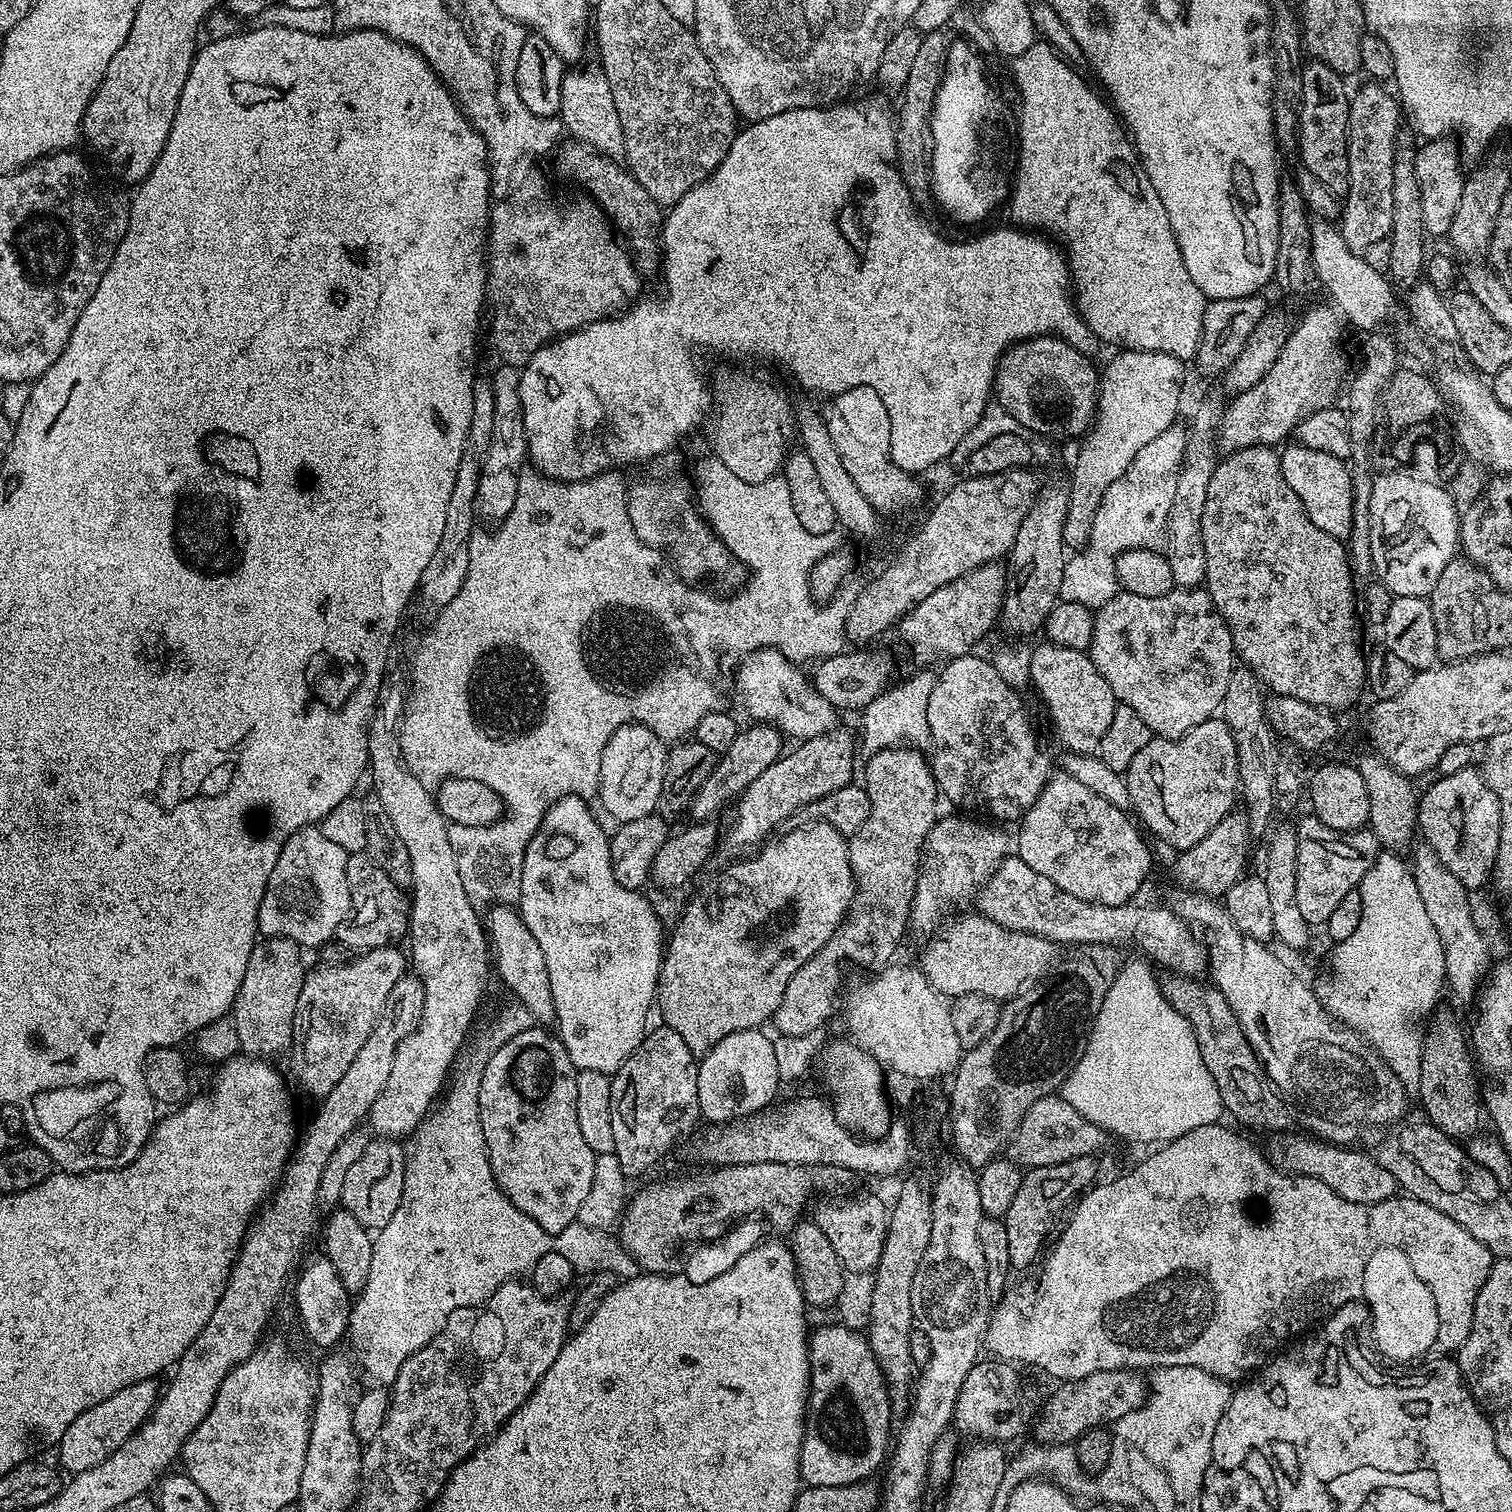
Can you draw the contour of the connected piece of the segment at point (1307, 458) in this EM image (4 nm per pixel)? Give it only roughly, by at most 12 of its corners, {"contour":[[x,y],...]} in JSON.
{"contour":[[1292,442],[1282,474],[1310,522],[1347,541],[1352,469],[1334,454]]}

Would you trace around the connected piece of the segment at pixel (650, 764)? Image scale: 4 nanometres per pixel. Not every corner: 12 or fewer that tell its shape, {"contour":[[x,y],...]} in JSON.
{"contour":[[644,724],[602,750],[598,801],[616,822],[664,794],[665,741]]}

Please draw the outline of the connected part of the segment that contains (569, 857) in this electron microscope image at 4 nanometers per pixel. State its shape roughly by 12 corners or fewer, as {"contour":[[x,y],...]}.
{"contour":[[581,796],[523,845],[518,911],[579,1071],[649,1031],[666,928]]}

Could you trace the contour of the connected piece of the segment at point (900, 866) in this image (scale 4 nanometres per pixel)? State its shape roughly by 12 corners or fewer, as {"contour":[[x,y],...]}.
{"contour":[[915,746],[873,751],[848,840],[856,898],[771,1023],[821,1031],[847,968],[909,931],[938,789]]}

